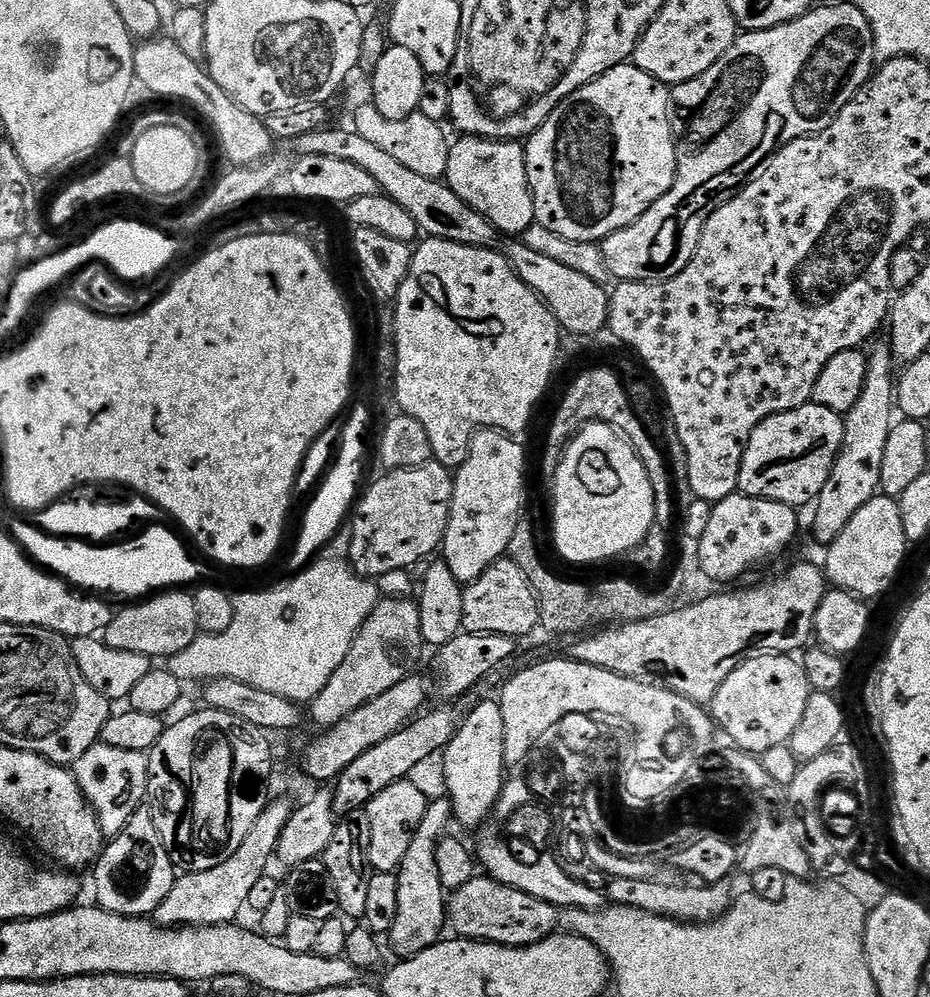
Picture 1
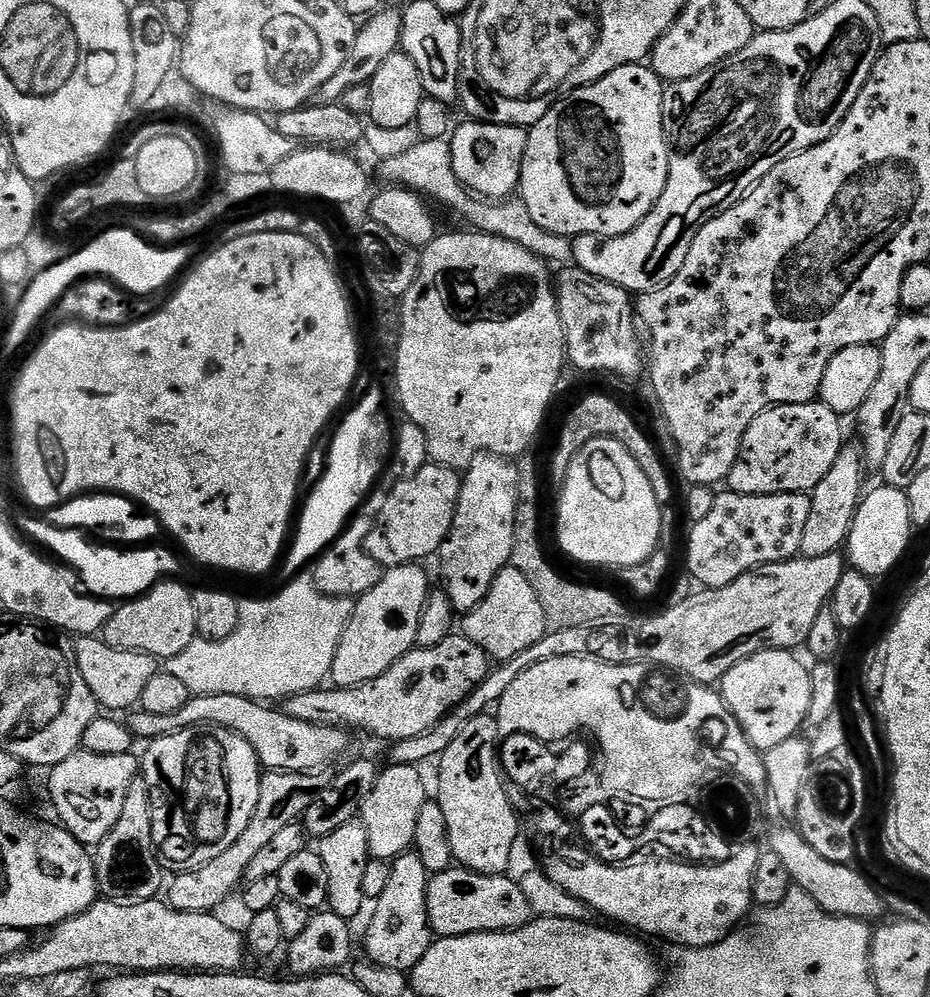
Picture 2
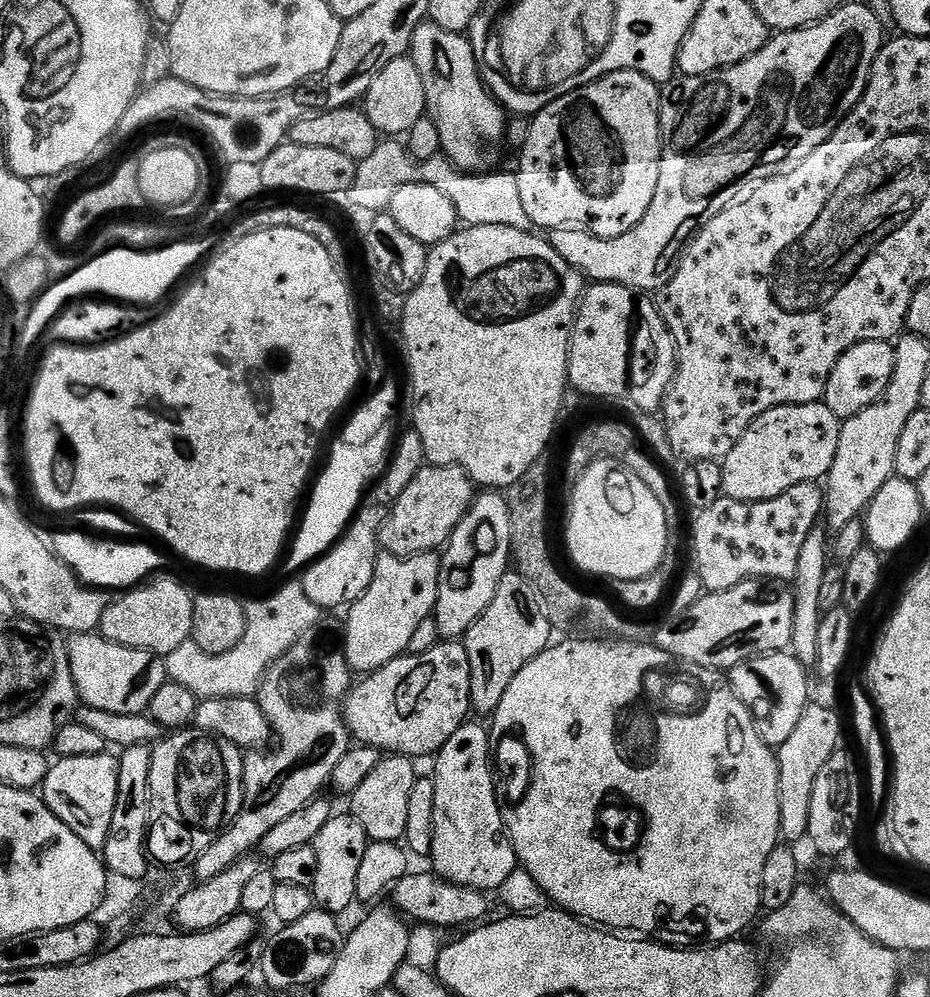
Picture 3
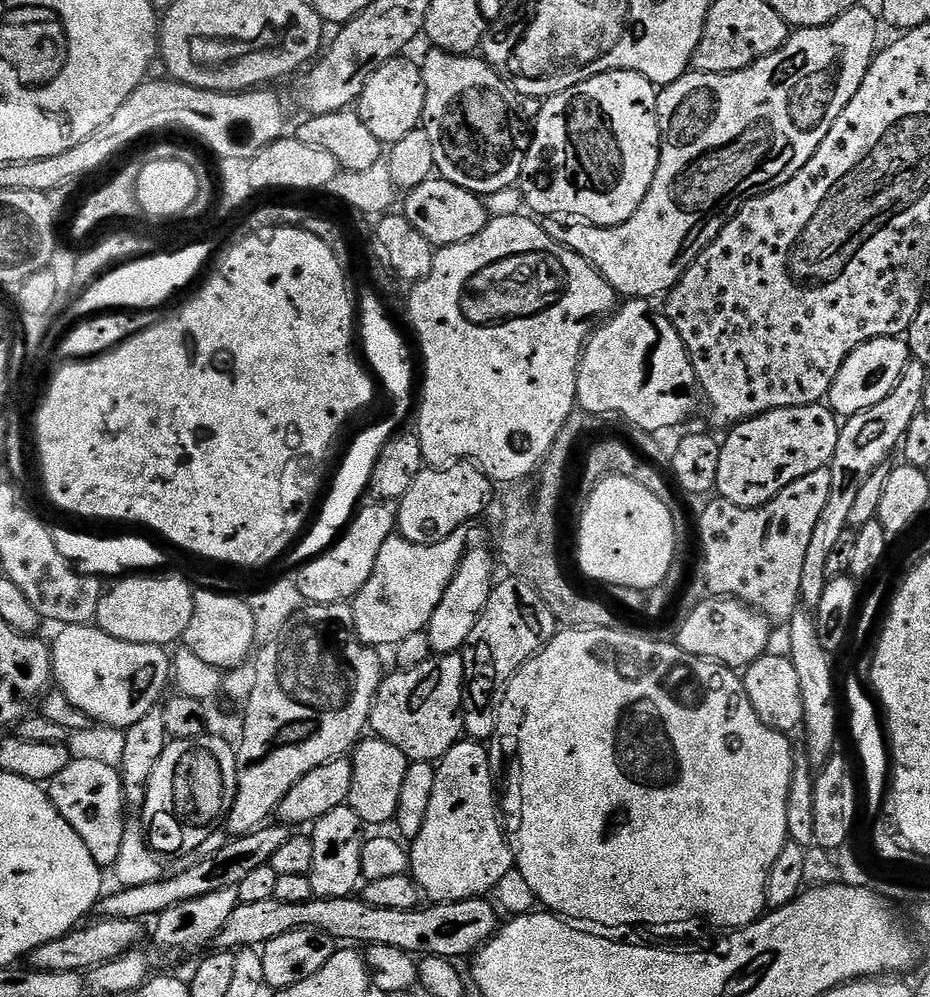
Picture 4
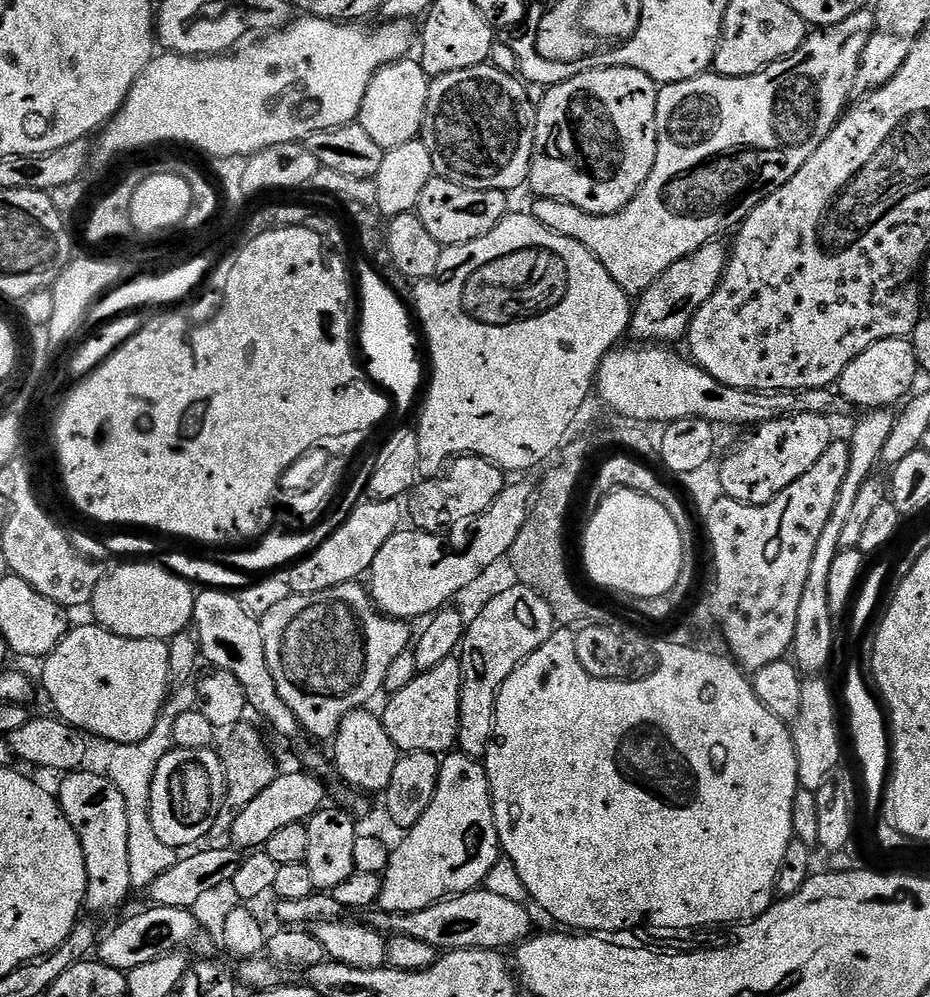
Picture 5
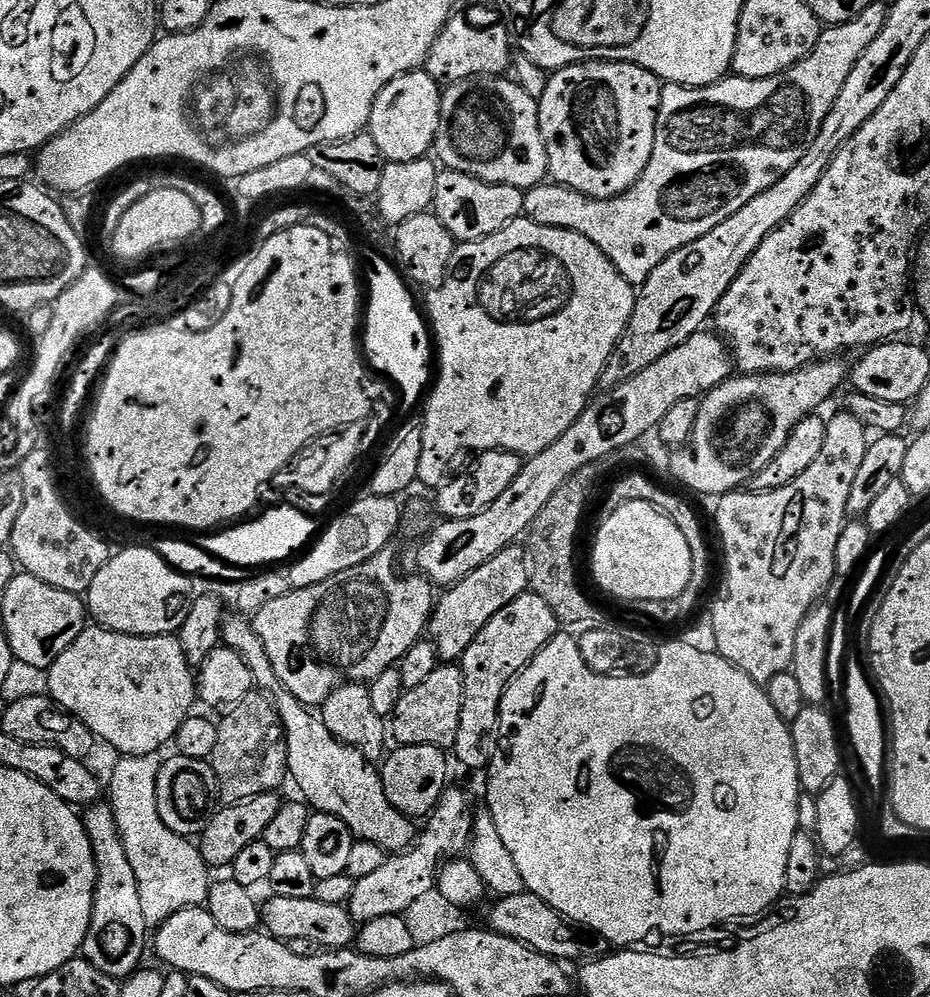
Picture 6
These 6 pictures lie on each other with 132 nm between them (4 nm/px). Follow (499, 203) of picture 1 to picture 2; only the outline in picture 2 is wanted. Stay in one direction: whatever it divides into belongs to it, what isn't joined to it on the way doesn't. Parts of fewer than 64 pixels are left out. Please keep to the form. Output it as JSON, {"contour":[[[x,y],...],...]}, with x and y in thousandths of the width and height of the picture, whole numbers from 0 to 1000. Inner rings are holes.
{"contour":[[[499,120],[484,136],[485,162],[499,188],[525,201],[549,198],[559,185],[561,162],[568,145],[568,131],[552,124],[529,124]]]}

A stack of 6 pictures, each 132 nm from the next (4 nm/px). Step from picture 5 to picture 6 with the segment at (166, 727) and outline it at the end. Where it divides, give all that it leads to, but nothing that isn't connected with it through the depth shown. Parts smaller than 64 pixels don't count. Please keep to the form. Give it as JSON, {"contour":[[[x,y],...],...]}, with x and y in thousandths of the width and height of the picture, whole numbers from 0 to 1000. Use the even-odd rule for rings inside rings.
{"contour":[[[175,753],[162,754],[156,758],[139,758],[126,761],[120,770],[120,783],[115,783],[114,794],[118,799],[120,815],[127,824],[127,837],[131,841],[131,849],[135,849],[135,861],[140,861],[140,869],[144,873],[144,881],[148,881],[148,901],[153,901],[153,917],[161,929],[171,929],[178,925],[191,913],[213,911],[224,906],[226,890],[226,872],[217,861],[214,850],[203,840],[192,839],[187,832],[174,824],[174,816],[170,816],[170,776],[174,772],[178,758]]]}

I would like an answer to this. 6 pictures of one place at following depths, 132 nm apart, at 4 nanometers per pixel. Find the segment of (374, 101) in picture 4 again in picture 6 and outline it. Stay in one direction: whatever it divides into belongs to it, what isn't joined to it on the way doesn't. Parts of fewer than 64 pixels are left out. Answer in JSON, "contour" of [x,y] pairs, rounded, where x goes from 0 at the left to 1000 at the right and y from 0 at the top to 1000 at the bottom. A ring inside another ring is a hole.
{"contour":[[[448,70],[438,72],[428,78],[424,78],[406,94],[406,98],[400,107],[400,113],[396,119],[395,131],[402,138],[406,150],[417,162],[445,162],[457,159],[466,151],[469,135],[471,134],[471,122],[473,121],[474,85],[467,78],[460,76],[459,71]]]}

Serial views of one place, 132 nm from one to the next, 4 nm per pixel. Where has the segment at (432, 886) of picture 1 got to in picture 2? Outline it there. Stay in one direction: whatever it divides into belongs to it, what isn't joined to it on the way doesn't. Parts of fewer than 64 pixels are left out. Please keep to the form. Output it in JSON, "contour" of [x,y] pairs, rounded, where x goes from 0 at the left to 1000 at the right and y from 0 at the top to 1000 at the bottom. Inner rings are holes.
{"contour":[[[445,853],[434,855],[427,863],[420,864],[419,868],[419,883],[415,893],[402,904],[404,912],[391,935],[391,951],[396,954],[394,959],[399,966],[439,977],[467,945],[458,913],[462,876],[458,869],[454,869],[454,861],[449,861]]]}

